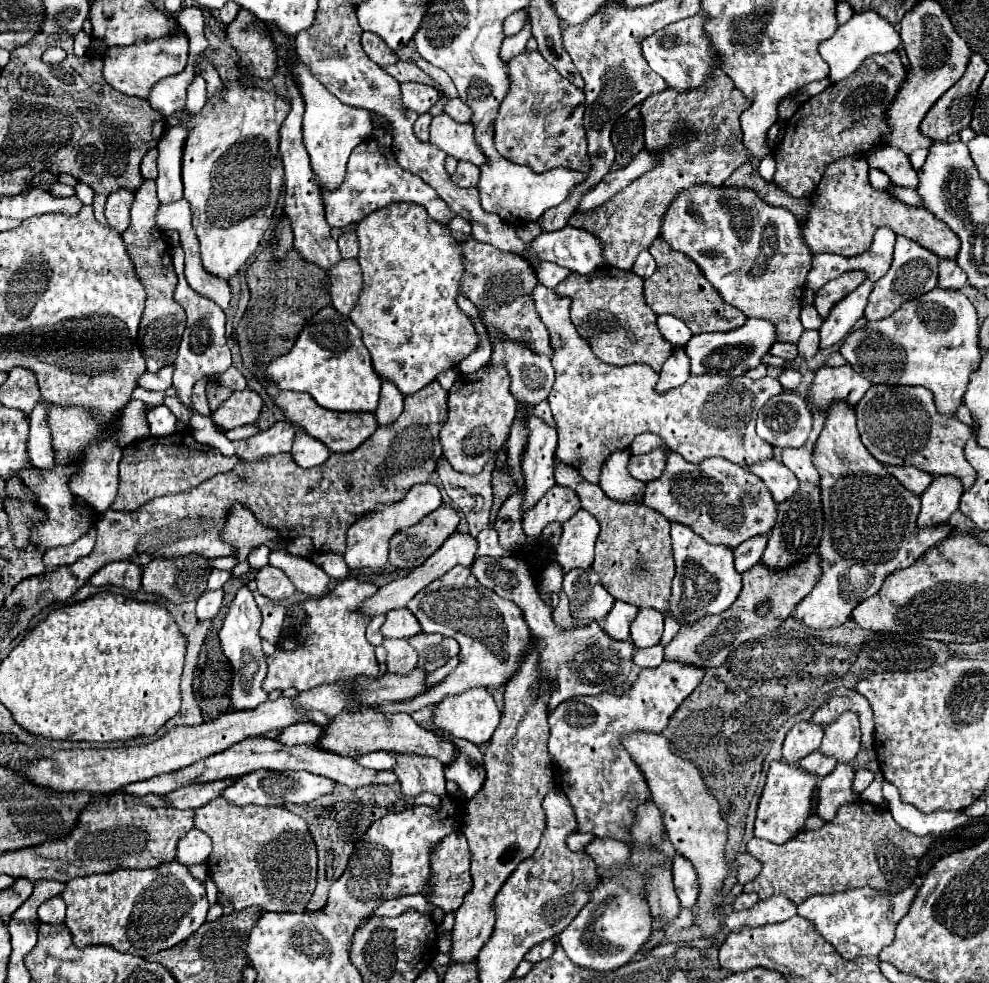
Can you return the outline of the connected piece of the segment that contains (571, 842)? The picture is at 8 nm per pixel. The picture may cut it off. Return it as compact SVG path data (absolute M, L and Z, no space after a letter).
M572 833L572 837L568 835L568 847L572 849L572 851L582 851L584 849L584 845L588 845L588 841L592 841L594 837L590 835L590 833Z

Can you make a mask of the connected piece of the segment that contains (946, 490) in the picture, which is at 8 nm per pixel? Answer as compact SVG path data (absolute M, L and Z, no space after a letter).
M936 477L920 497L920 513L916 519L918 529L934 527L948 521L948 517L958 509L960 495L962 485L956 477Z

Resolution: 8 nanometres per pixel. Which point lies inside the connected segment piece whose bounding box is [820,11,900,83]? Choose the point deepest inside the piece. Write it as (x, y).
(866, 34)

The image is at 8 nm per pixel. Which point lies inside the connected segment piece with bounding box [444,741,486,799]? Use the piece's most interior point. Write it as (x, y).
(469, 773)

